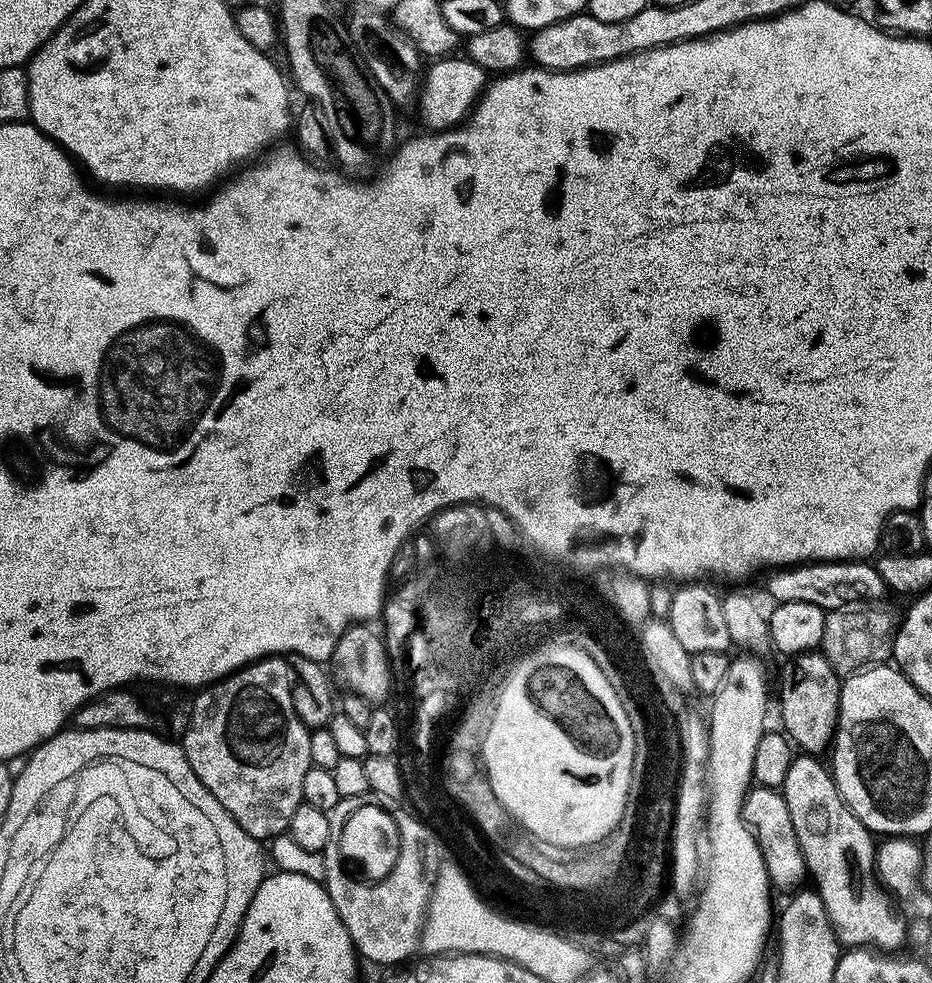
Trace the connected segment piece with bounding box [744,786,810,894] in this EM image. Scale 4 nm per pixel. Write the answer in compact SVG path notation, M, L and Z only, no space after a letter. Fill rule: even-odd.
M753 787L745 798L744 804L744 821L748 827L755 833L759 840L761 852L765 856L766 868L769 870L769 877L772 879L773 887L780 893L789 892L788 894L799 891L805 884L804 879L809 879L808 863L802 854L802 846L798 842L798 833L794 831L794 821L790 815L790 806L786 806L786 798L783 791L774 788Z

